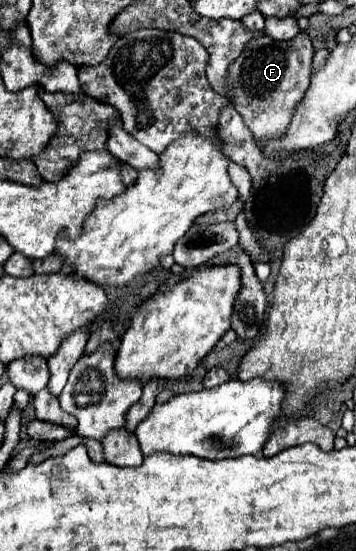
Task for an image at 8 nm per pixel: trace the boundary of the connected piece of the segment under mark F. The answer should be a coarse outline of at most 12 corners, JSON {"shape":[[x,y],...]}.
{"shape":[[249,41],[229,67],[233,105],[261,145],[309,87],[313,45]]}

